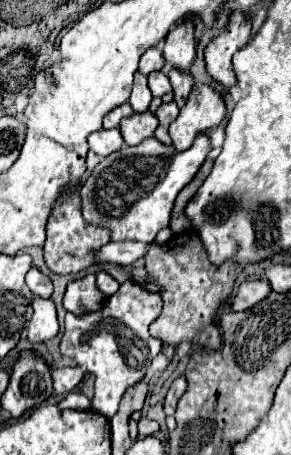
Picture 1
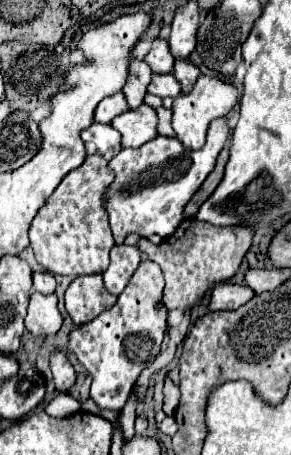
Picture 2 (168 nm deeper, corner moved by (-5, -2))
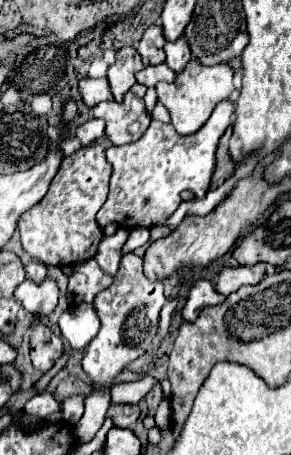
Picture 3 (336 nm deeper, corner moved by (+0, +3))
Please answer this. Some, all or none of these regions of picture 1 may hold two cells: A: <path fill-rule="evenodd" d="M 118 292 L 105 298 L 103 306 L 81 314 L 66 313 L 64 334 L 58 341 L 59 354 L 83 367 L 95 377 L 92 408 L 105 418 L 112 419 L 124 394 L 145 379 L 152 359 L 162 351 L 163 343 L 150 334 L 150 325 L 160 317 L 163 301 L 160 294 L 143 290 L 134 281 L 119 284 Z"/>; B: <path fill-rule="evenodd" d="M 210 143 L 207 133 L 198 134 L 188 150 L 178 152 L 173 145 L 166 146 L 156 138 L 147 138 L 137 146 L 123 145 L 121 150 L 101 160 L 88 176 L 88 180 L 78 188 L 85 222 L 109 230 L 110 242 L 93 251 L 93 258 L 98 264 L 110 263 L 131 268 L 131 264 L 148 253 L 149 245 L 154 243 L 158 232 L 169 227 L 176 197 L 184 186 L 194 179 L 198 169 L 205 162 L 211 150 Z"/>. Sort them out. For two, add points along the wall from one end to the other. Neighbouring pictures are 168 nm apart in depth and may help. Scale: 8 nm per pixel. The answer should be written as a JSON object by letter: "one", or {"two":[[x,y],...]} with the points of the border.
{"A":"one","B":{"two":[[110,241],[136,240],[148,245]]}}

